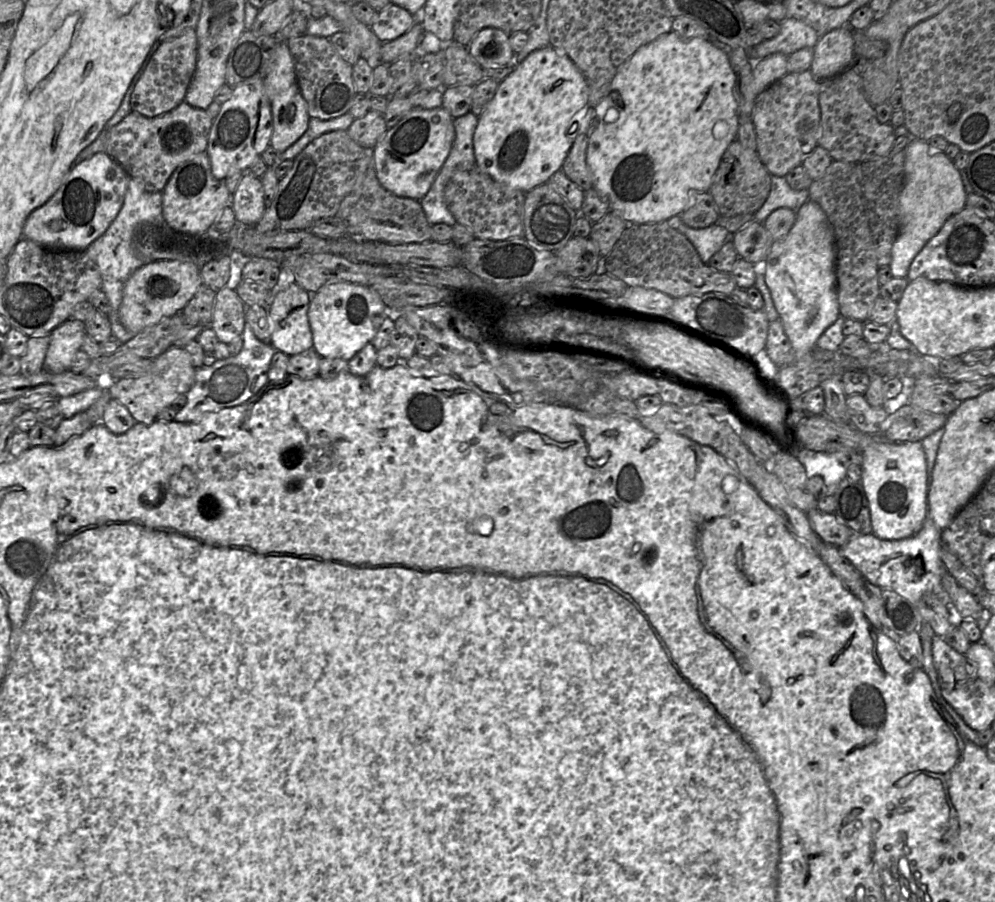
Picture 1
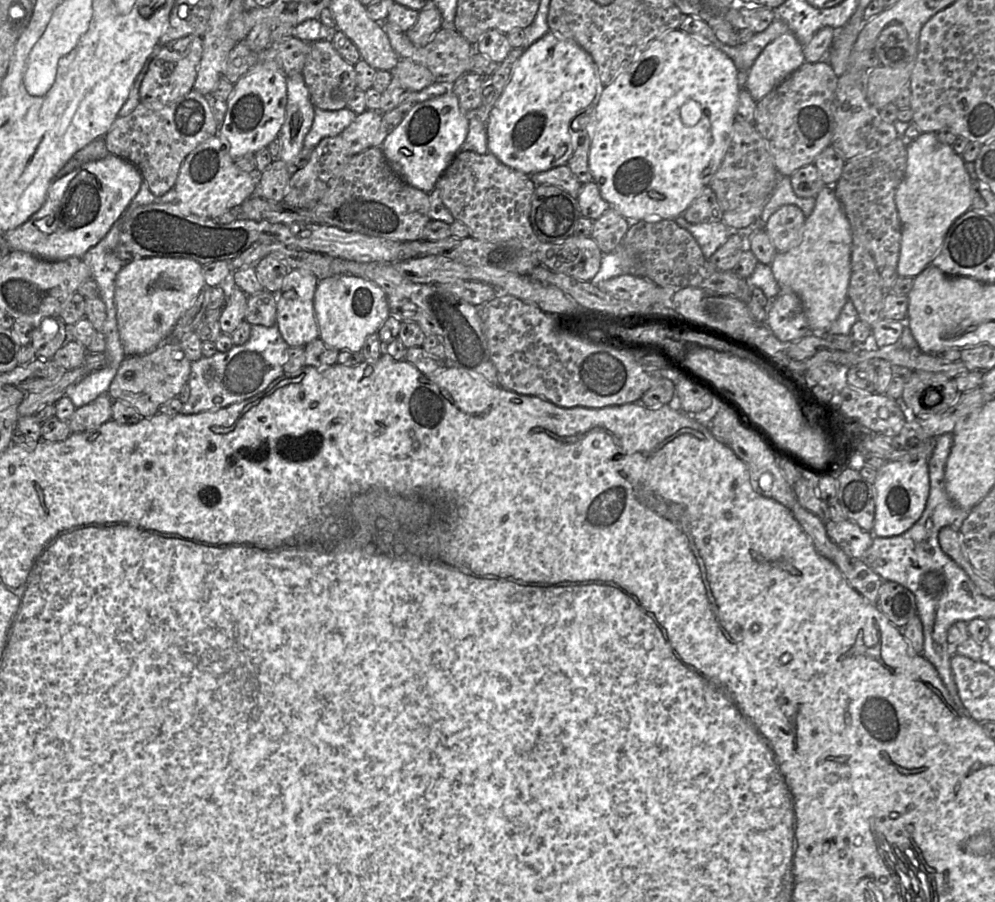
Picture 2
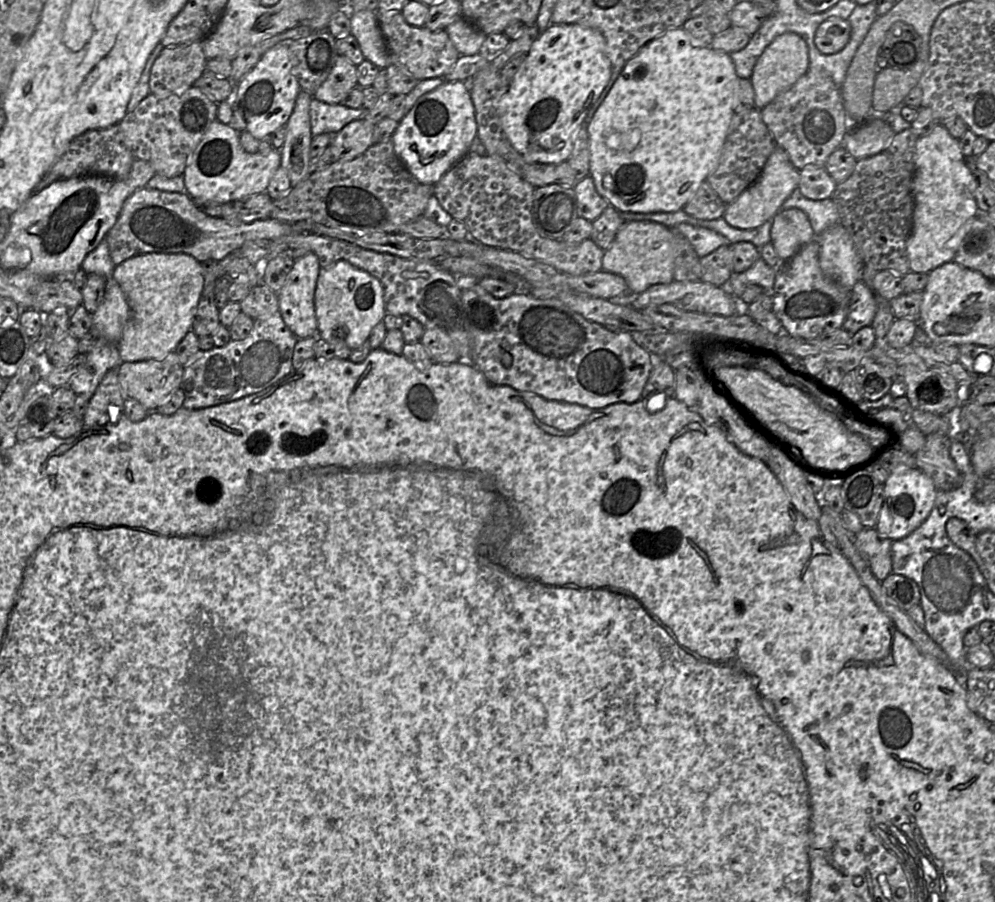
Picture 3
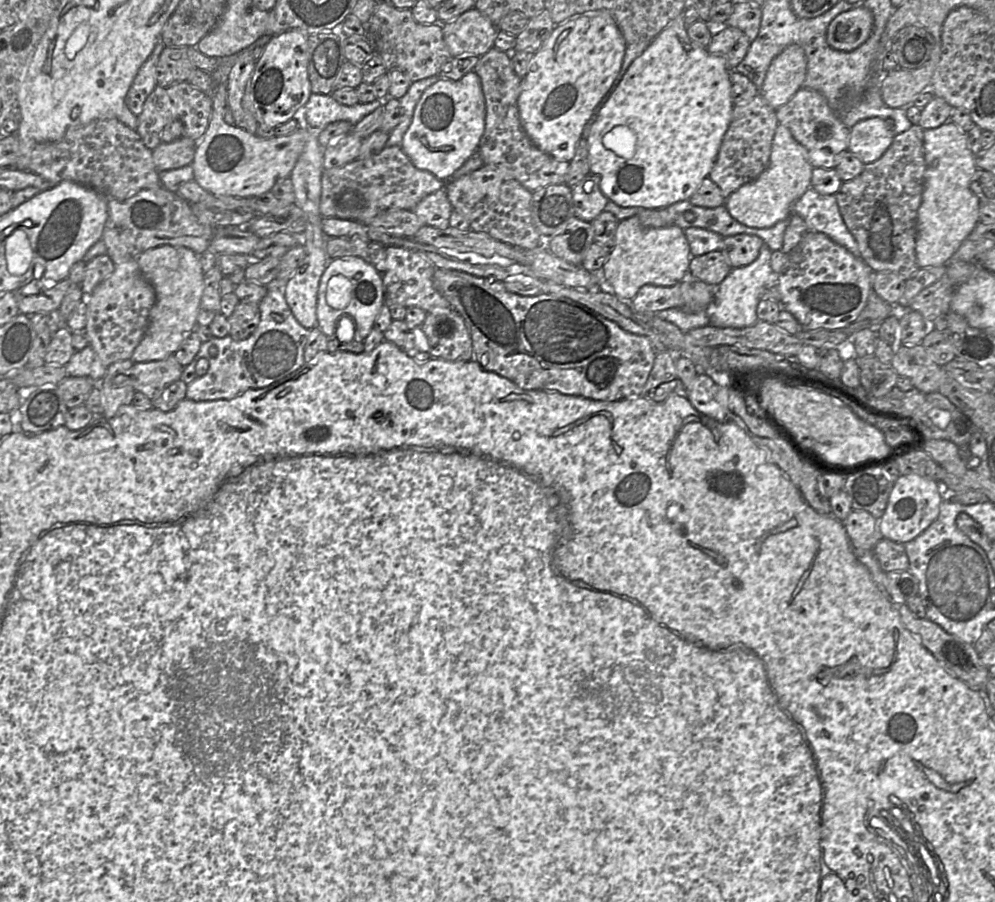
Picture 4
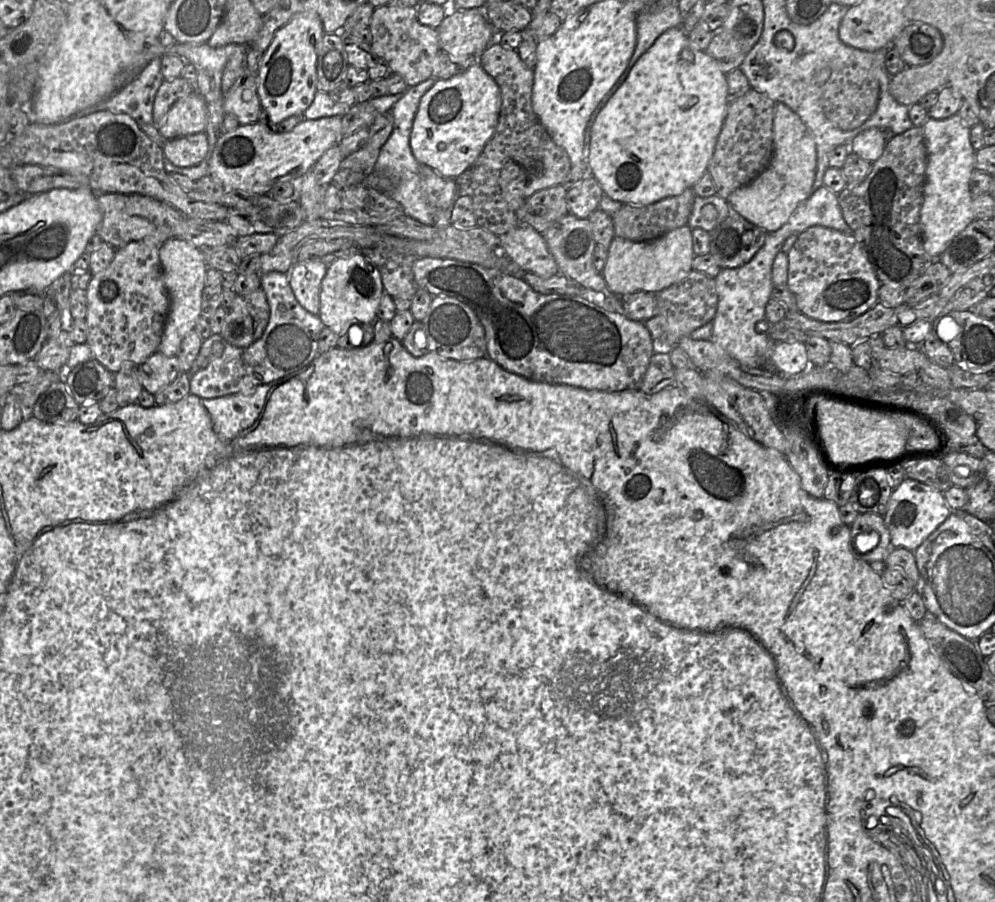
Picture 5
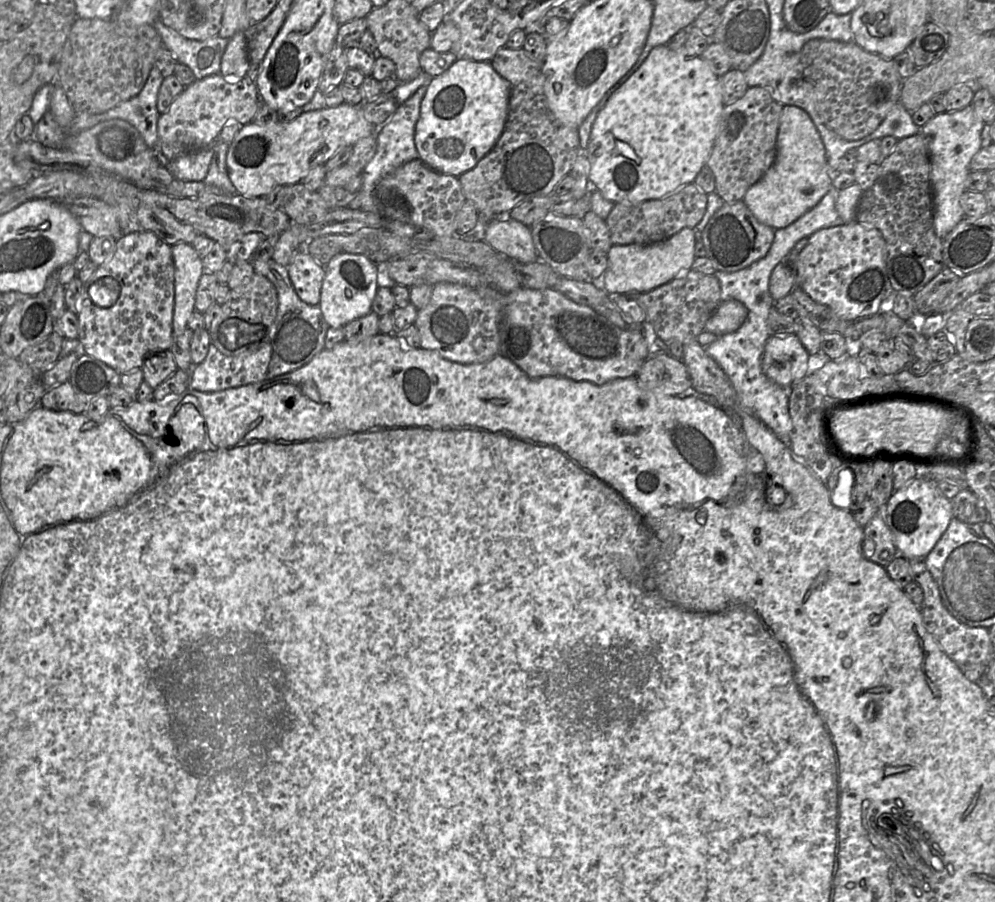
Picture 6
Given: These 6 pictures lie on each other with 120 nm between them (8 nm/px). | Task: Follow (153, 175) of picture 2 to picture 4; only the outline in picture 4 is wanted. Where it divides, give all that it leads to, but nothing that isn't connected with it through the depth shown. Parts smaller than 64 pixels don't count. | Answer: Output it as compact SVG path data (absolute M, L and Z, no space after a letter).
M186 81L172 84L169 87L156 86L147 97L143 110L138 116L136 132L145 146L154 150L162 142L161 133L165 126L178 119L184 125L183 137L191 138L198 143L207 130L212 108L212 97Z

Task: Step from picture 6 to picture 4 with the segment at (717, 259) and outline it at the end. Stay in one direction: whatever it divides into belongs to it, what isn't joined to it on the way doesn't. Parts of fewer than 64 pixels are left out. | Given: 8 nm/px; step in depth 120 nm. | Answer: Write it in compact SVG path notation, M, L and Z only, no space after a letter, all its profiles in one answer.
M747 233L723 238L722 252L732 268L746 266L759 255L764 241L759 236Z

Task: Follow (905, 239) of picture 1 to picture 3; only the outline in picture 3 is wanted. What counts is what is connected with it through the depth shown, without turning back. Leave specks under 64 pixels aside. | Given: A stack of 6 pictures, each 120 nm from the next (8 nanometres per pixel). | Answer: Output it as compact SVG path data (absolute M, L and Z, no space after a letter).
M938 124L931 133L918 138L916 142L912 180L913 229L907 241L910 272L929 273L942 264L953 261L963 240L963 224L979 215L975 200L975 181L964 159L959 139L954 138L942 124Z

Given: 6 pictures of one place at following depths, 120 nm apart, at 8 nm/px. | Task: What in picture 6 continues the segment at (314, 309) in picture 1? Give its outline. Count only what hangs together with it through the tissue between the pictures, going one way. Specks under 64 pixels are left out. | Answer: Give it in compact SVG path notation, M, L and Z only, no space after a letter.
M339 253L325 266L318 304L329 327L340 328L367 315L378 289L378 265L364 255Z

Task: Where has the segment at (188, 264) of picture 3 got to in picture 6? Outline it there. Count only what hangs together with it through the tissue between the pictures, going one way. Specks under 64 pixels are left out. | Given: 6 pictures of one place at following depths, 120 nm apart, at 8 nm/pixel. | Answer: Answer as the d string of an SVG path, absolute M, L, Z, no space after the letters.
M188 243L171 246L174 261L173 334L181 334L188 327L188 320L195 309L196 291L204 273L202 258Z

